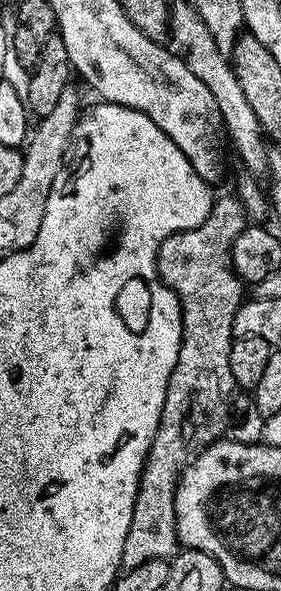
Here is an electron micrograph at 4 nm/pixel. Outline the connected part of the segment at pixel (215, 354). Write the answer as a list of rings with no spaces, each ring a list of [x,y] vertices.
[[[229,192],[224,198],[216,197],[212,201],[210,216],[201,224],[197,224],[197,228],[178,230],[159,245],[155,269],[159,271],[159,278],[174,292],[179,301],[183,313],[183,340],[177,364],[169,376],[165,392],[165,408],[161,408],[157,436],[149,448],[143,465],[143,475],[139,481],[139,491],[133,508],[133,524],[129,524],[129,536],[125,536],[123,566],[126,568],[137,568],[137,564],[145,564],[145,560],[154,558],[170,560],[179,553],[181,543],[175,523],[175,488],[179,484],[179,475],[182,474],[183,467],[200,450],[212,446],[228,433],[229,423],[233,418],[233,395],[237,390],[233,372],[229,368],[229,352],[232,342],[236,339],[233,320],[245,301],[245,293],[243,294],[245,283],[231,266],[231,249],[237,236],[248,225],[249,217],[241,200]]]

